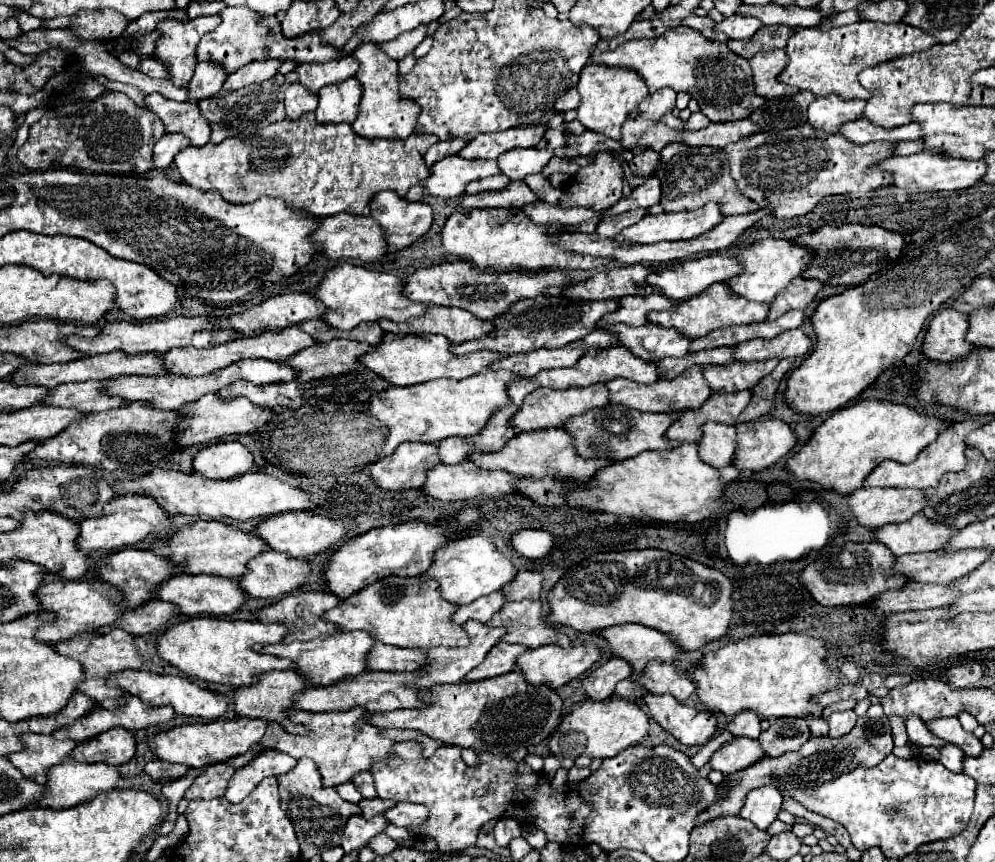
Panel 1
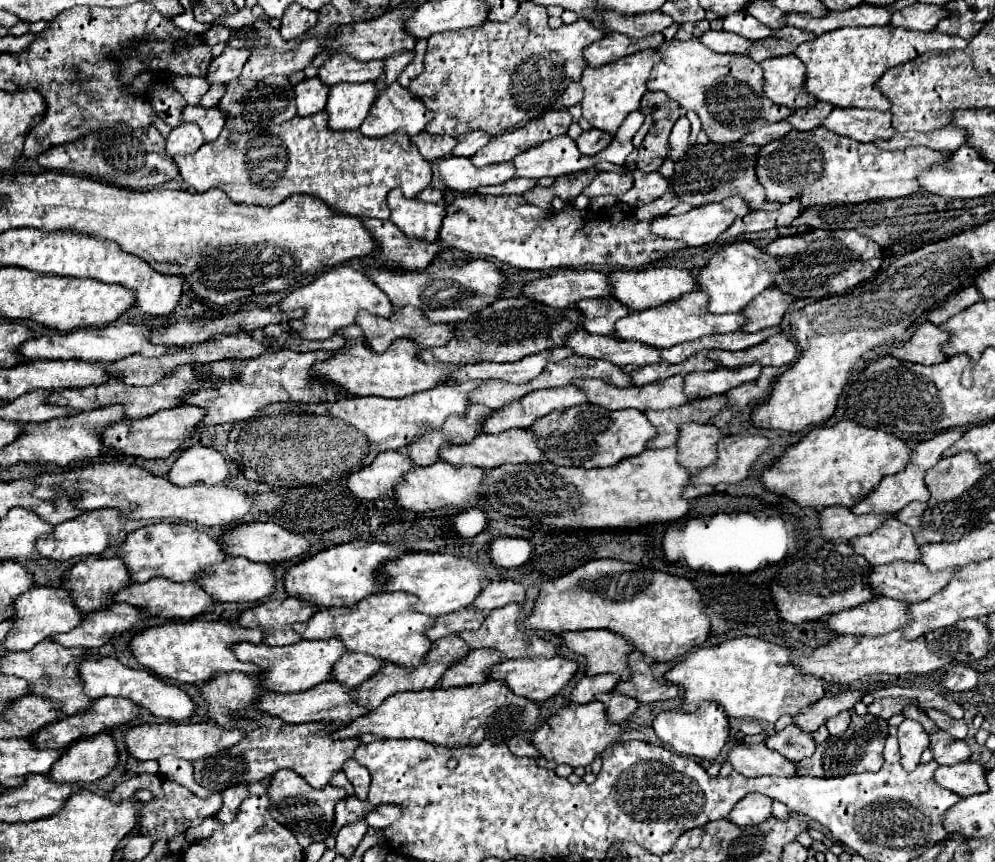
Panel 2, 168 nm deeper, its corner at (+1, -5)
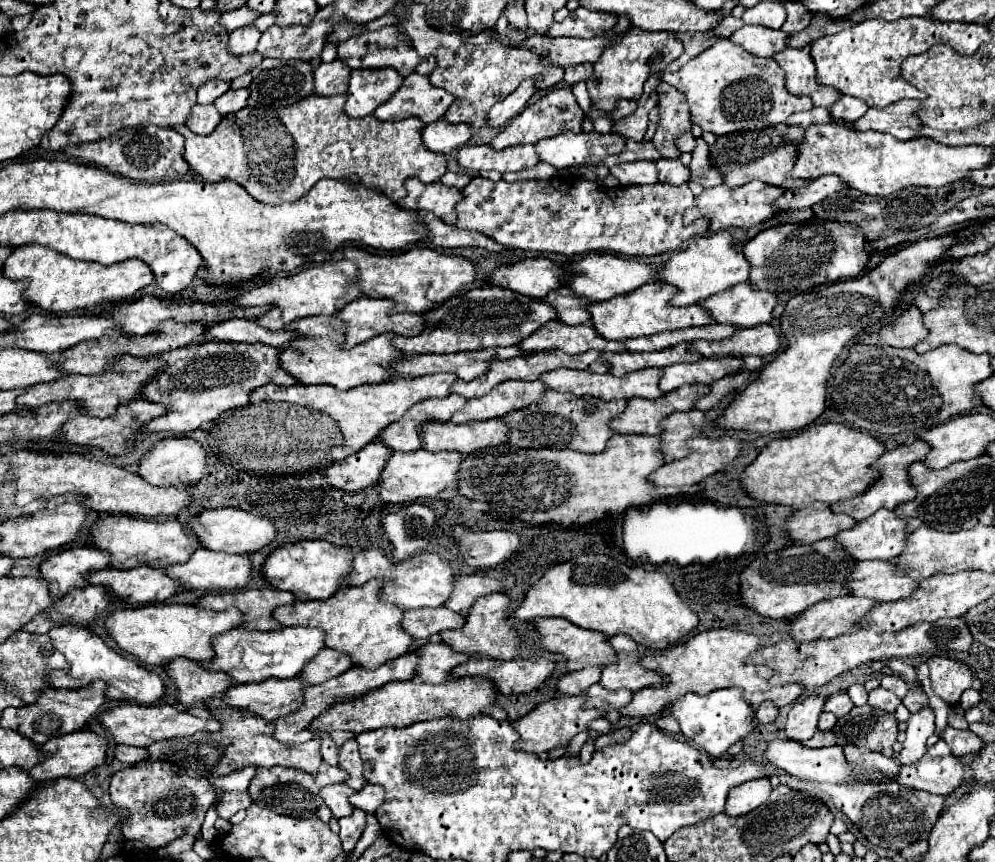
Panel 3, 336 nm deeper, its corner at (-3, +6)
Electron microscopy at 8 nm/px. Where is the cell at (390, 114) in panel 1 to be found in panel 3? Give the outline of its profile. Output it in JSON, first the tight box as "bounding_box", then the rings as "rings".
{"bounding_box":[373,73,453,123],"rings":[[[413,73],[403,79],[397,93],[377,107],[373,113],[381,121],[401,121],[405,117],[419,117],[423,123],[433,123],[445,115],[453,95],[437,89],[425,75]]]}

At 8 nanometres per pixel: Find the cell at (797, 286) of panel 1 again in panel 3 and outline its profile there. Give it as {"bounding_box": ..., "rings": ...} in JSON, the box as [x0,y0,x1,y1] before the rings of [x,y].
{"bounding_box":[699,281,777,329],"rings":[[[745,281],[743,285],[737,285],[737,289],[709,297],[709,301],[699,305],[705,305],[717,323],[737,325],[743,329],[771,323],[771,311],[777,305],[777,295],[765,289],[757,289],[753,283]]]}

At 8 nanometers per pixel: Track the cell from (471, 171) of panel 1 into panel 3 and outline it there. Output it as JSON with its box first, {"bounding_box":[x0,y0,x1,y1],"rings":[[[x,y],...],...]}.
{"bounding_box":[457,145,537,173],"rings":[[[465,145],[457,149],[457,163],[469,173],[479,171],[521,171],[537,165],[537,153],[533,145],[513,145],[501,151],[489,145]]]}

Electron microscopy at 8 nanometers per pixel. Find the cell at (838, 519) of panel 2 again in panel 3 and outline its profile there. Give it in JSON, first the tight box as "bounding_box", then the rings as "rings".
{"bounding_box":[785,503,857,545],"rings":[[[811,503],[805,509],[795,511],[795,515],[787,521],[785,529],[795,543],[805,545],[835,537],[839,531],[851,529],[853,525],[857,525],[853,517],[845,513],[833,513],[827,503]]]}

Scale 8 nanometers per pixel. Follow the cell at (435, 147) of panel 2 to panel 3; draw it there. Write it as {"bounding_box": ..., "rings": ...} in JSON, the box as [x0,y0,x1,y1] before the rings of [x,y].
{"bounding_box":[423,121,471,153],"rings":[[[433,121],[423,127],[423,145],[435,153],[451,153],[453,149],[467,145],[471,137],[471,127],[465,123]]]}

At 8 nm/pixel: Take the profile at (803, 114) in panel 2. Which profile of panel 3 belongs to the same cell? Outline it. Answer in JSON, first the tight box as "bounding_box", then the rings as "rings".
{"bounding_box":[831,95,869,123],"rings":[[[841,95],[837,103],[833,103],[831,111],[831,119],[835,123],[847,123],[847,121],[855,121],[857,117],[861,117],[865,113],[865,109],[869,109],[865,105],[865,101],[857,99],[857,97],[849,97],[849,95]]]}

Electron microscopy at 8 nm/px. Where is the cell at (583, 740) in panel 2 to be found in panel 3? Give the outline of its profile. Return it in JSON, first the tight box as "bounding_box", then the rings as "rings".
{"bounding_box":[513,695,599,753],"rings":[[[559,695],[555,699],[549,699],[541,705],[537,705],[531,713],[527,713],[525,717],[521,717],[519,721],[513,723],[513,727],[517,729],[517,733],[521,735],[521,741],[517,743],[517,749],[525,749],[529,753],[547,753],[553,749],[559,749],[563,745],[567,745],[577,733],[587,731],[591,721],[595,721],[599,715],[595,709],[585,709],[585,695],[579,697],[569,697],[569,695]]]}

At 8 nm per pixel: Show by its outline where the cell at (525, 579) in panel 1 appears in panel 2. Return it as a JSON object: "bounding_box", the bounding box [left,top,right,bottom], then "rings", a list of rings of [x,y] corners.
{"bounding_box":[469,582,525,612],"rings":[[[489,582],[485,586],[485,592],[481,592],[481,596],[477,596],[477,600],[473,600],[473,604],[469,608],[481,608],[481,612],[491,612],[493,608],[505,606],[509,602],[517,602],[523,604],[525,600],[525,588],[521,584],[515,582]]]}

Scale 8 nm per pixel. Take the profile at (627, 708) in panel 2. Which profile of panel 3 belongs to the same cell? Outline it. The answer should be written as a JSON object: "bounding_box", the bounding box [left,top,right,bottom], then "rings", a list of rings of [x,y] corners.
{"bounding_box":[587,683,633,713],"rings":[[[599,683],[591,685],[587,691],[587,703],[589,707],[599,709],[601,713],[609,713],[609,711],[619,711],[625,705],[629,705],[633,693],[629,689],[617,689],[617,691],[609,691],[605,687],[601,687]]]}

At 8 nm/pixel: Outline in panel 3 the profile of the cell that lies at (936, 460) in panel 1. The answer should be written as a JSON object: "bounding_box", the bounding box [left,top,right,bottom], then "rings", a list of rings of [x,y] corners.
{"bounding_box":[833,439,929,521],"rings":[[[915,439],[913,443],[909,445],[899,445],[887,453],[881,455],[881,459],[875,463],[877,469],[881,471],[881,477],[867,489],[867,493],[863,495],[857,495],[849,501],[841,501],[837,505],[833,505],[833,511],[839,511],[839,513],[847,513],[851,515],[853,519],[857,521],[863,521],[867,519],[869,515],[873,515],[877,509],[885,507],[885,509],[895,509],[897,505],[901,503],[907,503],[907,501],[913,501],[913,497],[917,497],[917,489],[913,487],[913,483],[909,481],[909,465],[913,461],[919,461],[919,459],[925,459],[925,455],[929,453],[929,445],[923,441],[923,439]]]}

